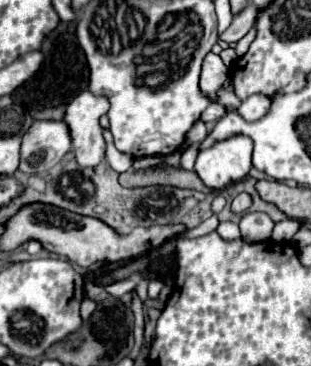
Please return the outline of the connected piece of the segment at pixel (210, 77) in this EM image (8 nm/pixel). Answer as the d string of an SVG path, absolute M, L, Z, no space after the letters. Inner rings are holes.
M208 54L202 64L202 74L200 74L200 92L208 96L210 102L216 102L216 94L222 88L224 80L228 78L228 68L224 66L222 58L216 54Z

